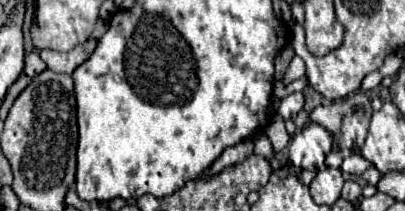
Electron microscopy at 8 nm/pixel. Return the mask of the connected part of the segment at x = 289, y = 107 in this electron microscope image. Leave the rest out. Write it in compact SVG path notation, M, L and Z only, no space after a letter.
M291 93L291 95L287 95L287 97L281 101L277 113L279 113L283 119L295 119L297 113L303 109L303 105L305 105L303 93Z

